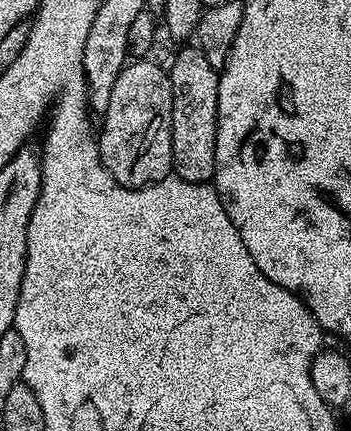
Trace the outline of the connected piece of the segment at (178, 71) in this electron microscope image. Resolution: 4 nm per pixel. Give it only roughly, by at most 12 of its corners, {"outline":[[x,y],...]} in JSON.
{"outline":[[195,44],[170,65],[175,177],[216,177],[218,71]]}

